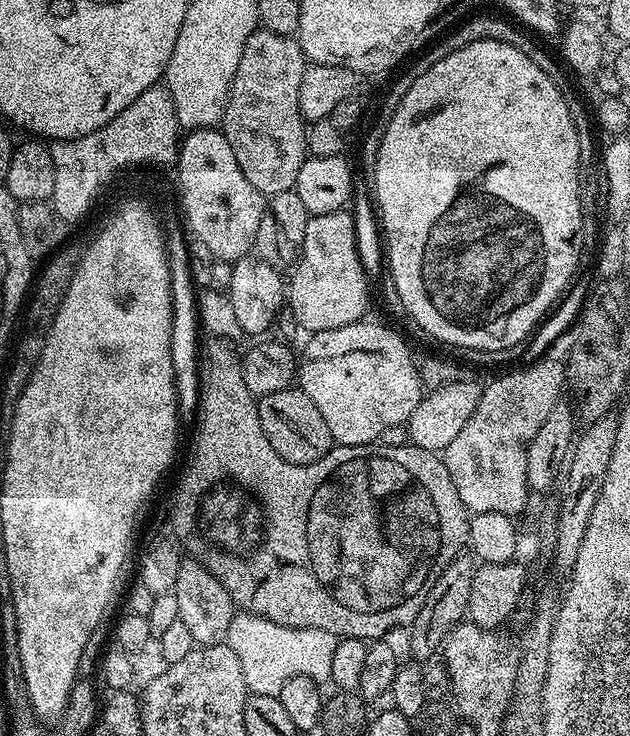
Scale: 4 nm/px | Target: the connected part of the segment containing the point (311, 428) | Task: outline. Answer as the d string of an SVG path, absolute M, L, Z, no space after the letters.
M289 386L275 391L274 394L259 397L257 404L262 430L265 431L270 446L274 446L274 450L278 450L278 454L286 458L286 462L291 464L318 462L318 458L322 458L334 447L326 418L298 386Z

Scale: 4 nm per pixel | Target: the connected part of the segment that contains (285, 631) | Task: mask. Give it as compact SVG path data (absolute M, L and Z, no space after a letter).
M240 610L230 622L226 642L238 654L238 662L242 662L249 693L279 697L282 685L295 676L314 678L317 682L331 681L330 666L334 662L337 639L326 630L278 626L278 622Z

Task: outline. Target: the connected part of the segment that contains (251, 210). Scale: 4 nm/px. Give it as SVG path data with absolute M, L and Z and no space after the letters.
M219 127L189 131L178 145L174 168L180 171L176 176L180 183L179 206L191 235L200 239L209 257L231 262L243 260L253 251L258 222L262 222L266 210L266 198L250 186L246 174L242 174L223 131Z

